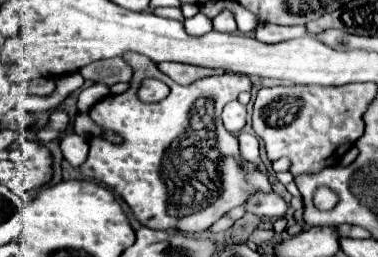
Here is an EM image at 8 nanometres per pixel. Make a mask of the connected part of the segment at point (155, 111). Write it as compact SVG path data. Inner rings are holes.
M127 51L127 55L121 55L121 57L133 67L133 77L129 81L129 89L121 95L107 95L101 101L97 101L89 109L89 117L103 131L117 133L123 139L123 143L115 145L101 137L89 139L89 157L81 167L77 167L77 171L83 175L83 179L99 181L105 187L109 187L113 193L117 193L131 207L135 219L141 221L141 225L145 225L149 229L157 229L157 231L175 229L185 235L205 231L227 211L241 205L253 189L271 191L271 185L261 171L247 173L239 165L241 153L239 153L237 137L231 135L221 123L221 109L229 101L235 101L239 93L251 91L253 83L247 75L223 73L223 75L203 77L191 85L179 85L173 79L169 79L165 73L161 73L157 69L157 65L143 55ZM145 77L161 79L163 83L169 85L171 93L159 103L141 103L137 99L137 89Z

